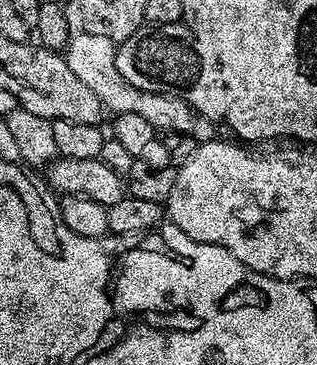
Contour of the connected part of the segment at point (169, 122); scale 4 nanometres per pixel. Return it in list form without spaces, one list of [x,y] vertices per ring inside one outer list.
[[[77,32],[70,37],[65,45],[63,57],[67,68],[99,96],[102,107],[106,111],[110,110],[110,115],[116,116],[123,112],[131,112],[138,116],[143,116],[147,124],[151,124],[158,132],[165,134],[182,134],[191,136],[197,142],[214,141],[214,123],[209,121],[207,116],[203,116],[184,97],[175,94],[164,94],[163,92],[143,92],[143,88],[135,88],[135,84],[130,84],[115,68],[115,43],[107,40],[107,36],[91,36],[84,32]]]

